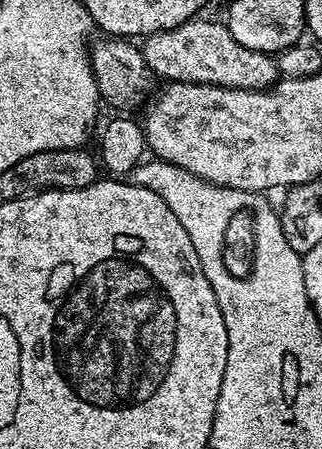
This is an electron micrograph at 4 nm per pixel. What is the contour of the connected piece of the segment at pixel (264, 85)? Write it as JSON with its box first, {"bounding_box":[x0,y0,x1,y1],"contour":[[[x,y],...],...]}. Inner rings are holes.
{"bounding_box":[144,17,279,91],"contour":[[[194,17],[175,29],[156,31],[154,35],[144,36],[145,60],[156,74],[158,71],[165,76],[163,78],[174,83],[210,83],[216,87],[234,87],[248,91],[268,89],[278,82],[279,70],[276,58],[272,54],[247,49],[247,45],[239,45],[239,41],[235,41],[235,37],[224,22],[212,23],[209,19],[201,18]]]}

